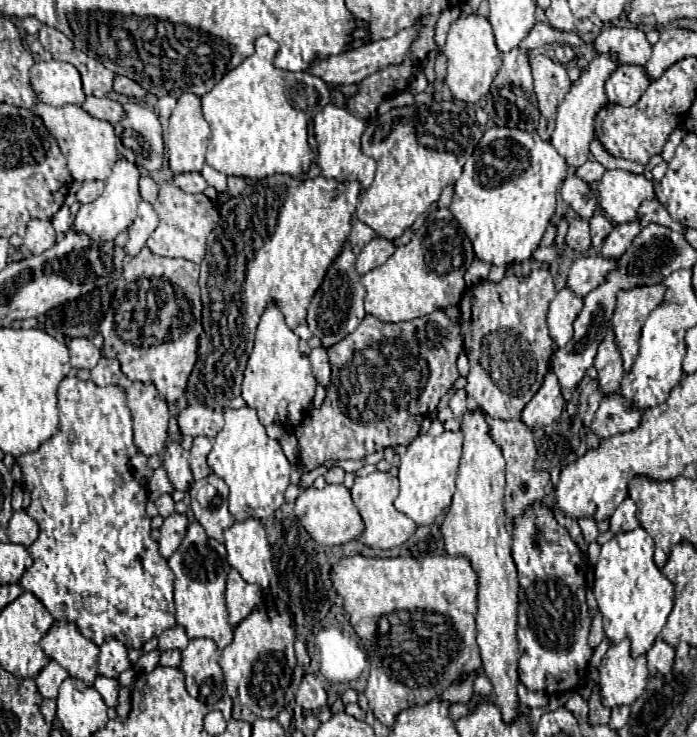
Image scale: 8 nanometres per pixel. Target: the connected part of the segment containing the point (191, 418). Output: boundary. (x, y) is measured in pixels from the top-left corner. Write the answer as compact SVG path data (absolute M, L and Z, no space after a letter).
M190 405L180 413L178 425L182 435L190 435L190 437L204 435L208 439L214 439L224 427L224 417L214 409L202 405Z

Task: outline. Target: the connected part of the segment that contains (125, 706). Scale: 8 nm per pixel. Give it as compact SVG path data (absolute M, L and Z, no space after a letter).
M122 687L122 689L120 689L120 697L118 697L116 713L120 715L120 719L126 721L128 713L130 713L130 689L128 689L128 687Z

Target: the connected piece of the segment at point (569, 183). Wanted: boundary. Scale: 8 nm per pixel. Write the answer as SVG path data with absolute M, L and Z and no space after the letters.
M568 175L560 187L560 195L582 219L592 217L598 199L588 183L578 179L576 175Z

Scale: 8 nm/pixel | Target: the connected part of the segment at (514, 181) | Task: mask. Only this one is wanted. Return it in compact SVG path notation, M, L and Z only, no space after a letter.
M508 127L486 129L472 157L466 161L462 177L456 181L456 191L450 205L454 219L472 241L478 261L486 261L490 265L512 265L532 259L532 253L538 249L540 239L554 215L554 195L562 179L568 175L566 165L566 159L548 141L542 141L536 131L526 133Z

